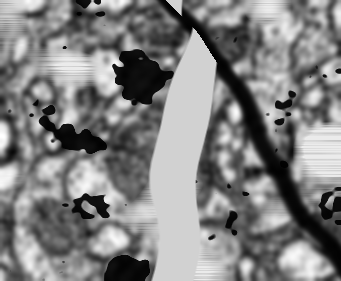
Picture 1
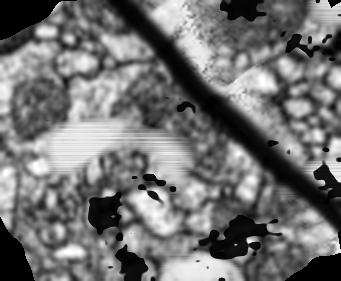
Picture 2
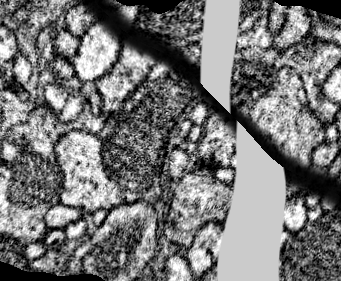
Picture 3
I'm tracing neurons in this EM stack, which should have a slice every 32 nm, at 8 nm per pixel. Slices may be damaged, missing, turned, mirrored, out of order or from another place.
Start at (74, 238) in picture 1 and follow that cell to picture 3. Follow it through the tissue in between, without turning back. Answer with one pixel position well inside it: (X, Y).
(24, 187)

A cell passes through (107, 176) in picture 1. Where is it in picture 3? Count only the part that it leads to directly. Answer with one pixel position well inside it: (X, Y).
(121, 162)

